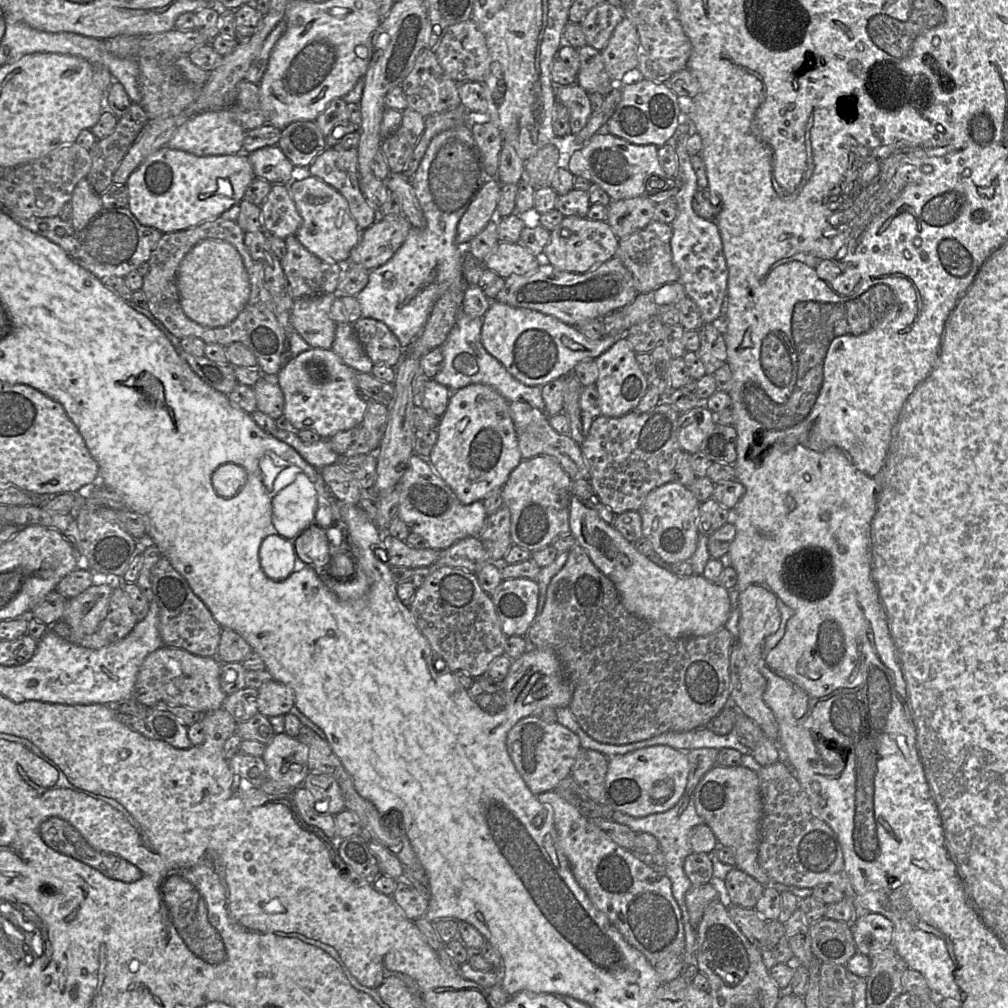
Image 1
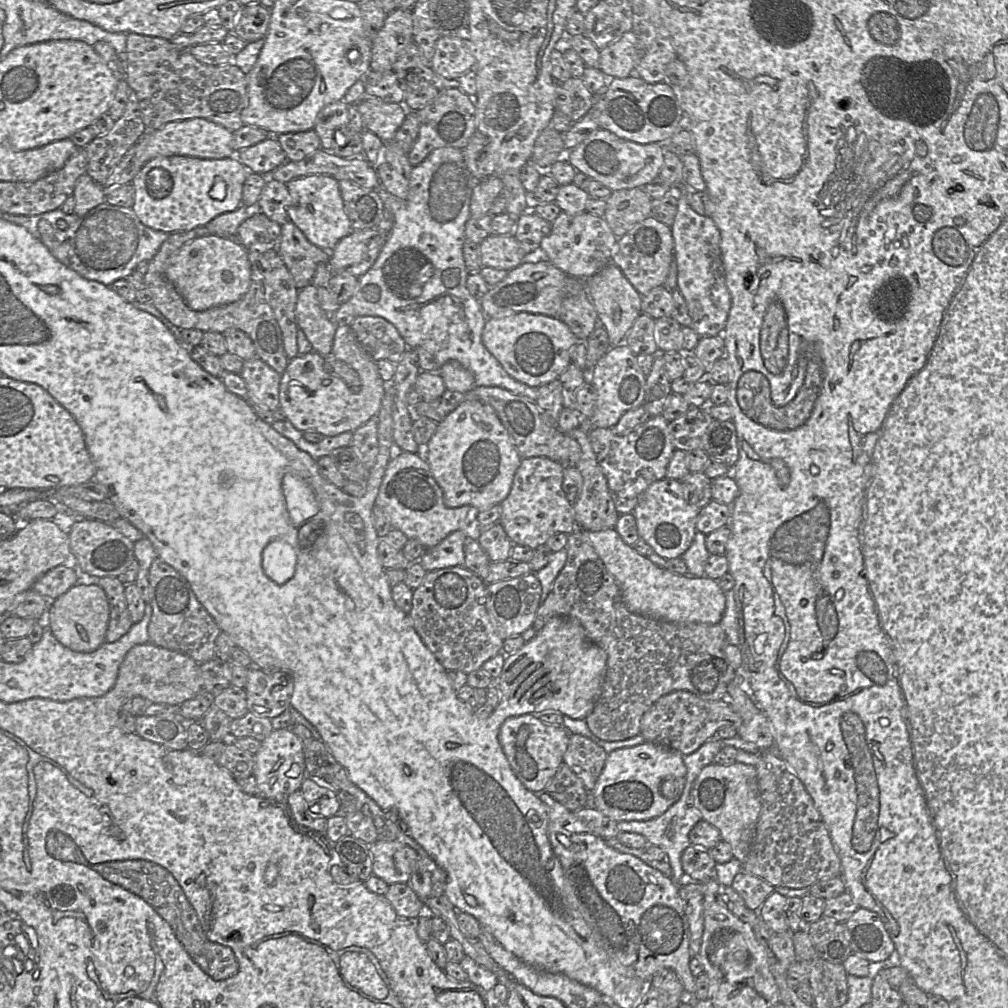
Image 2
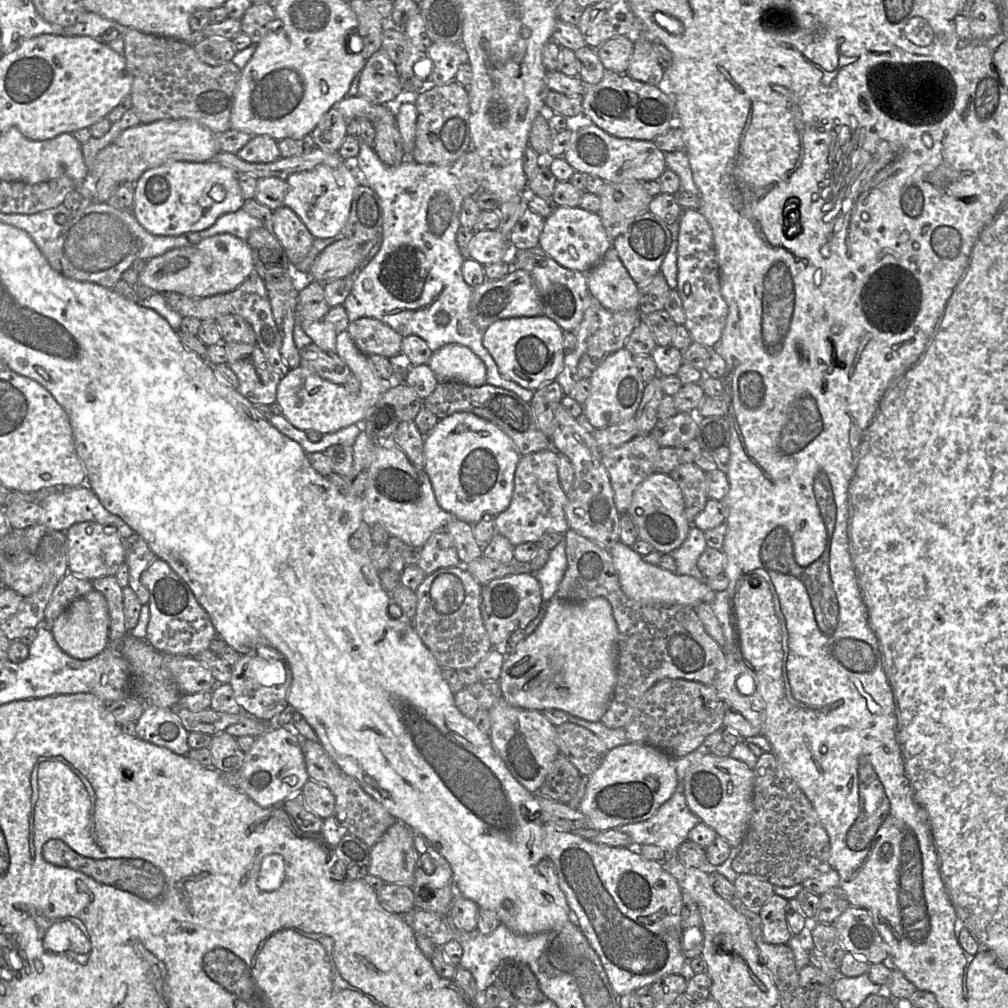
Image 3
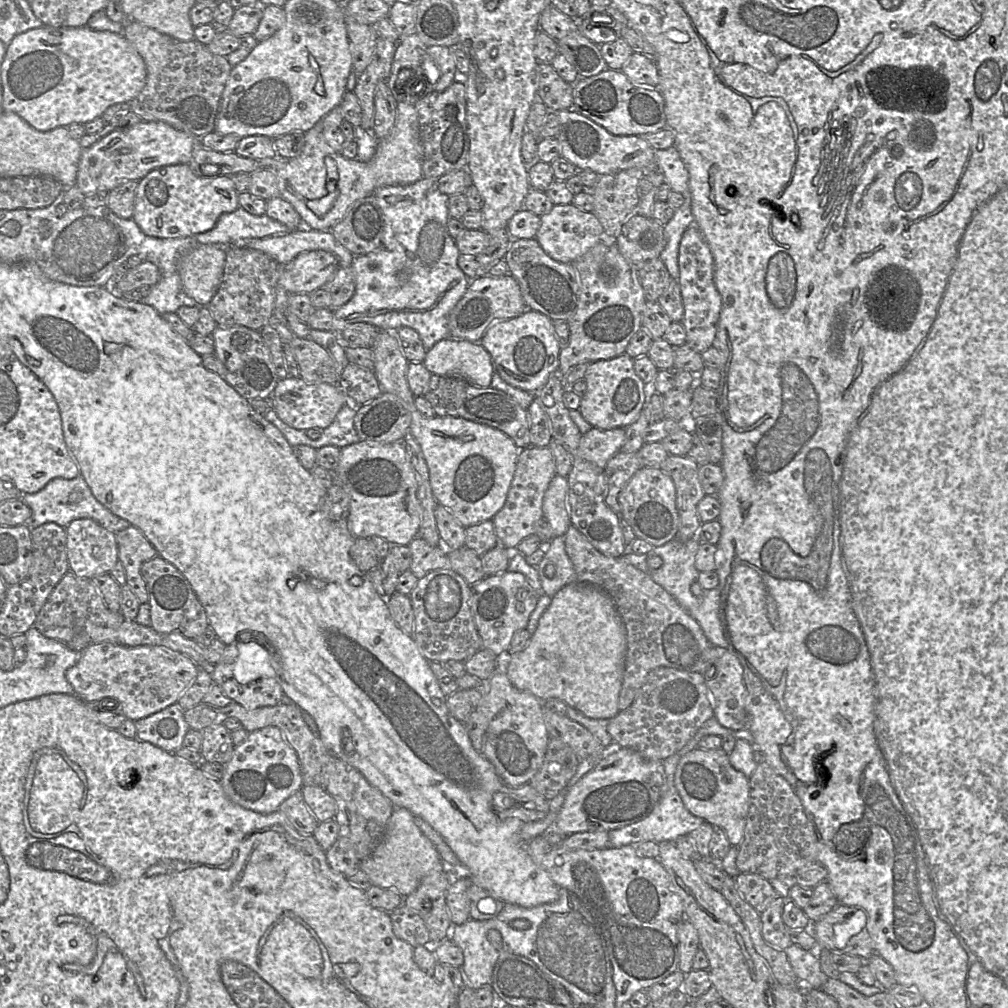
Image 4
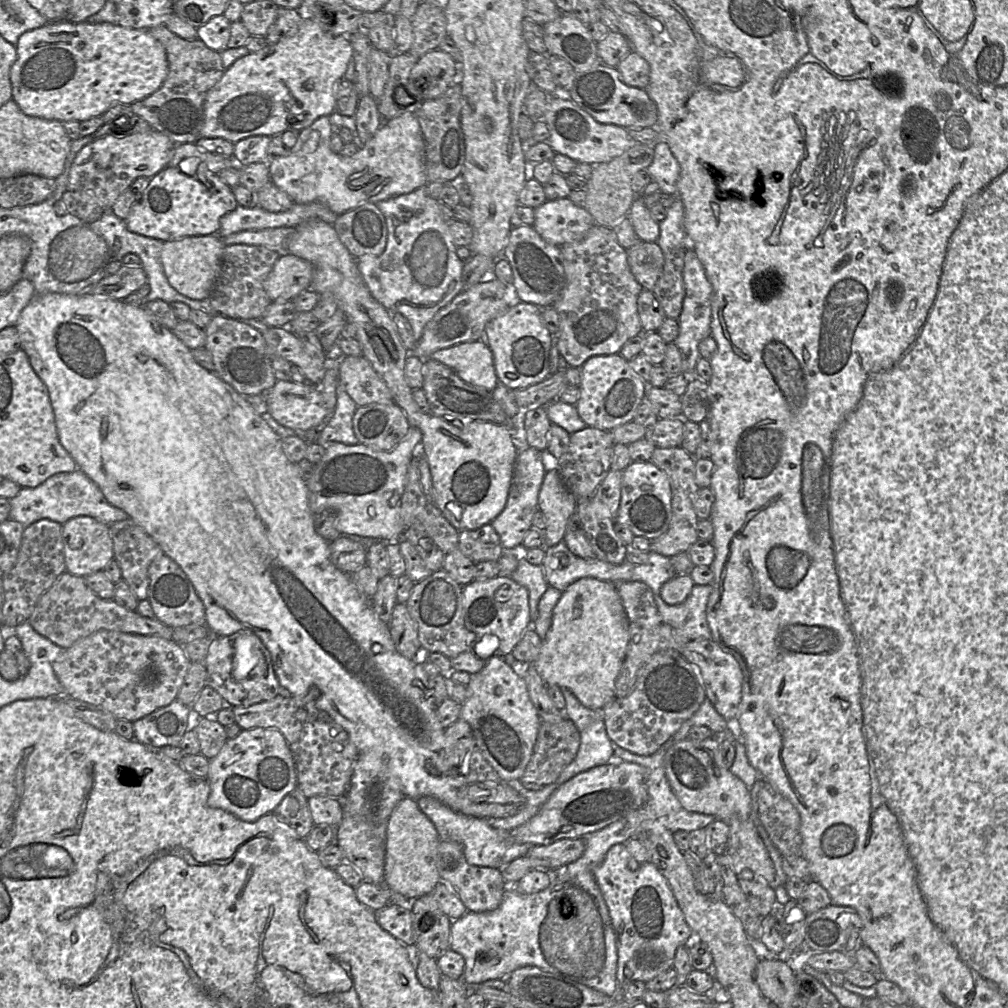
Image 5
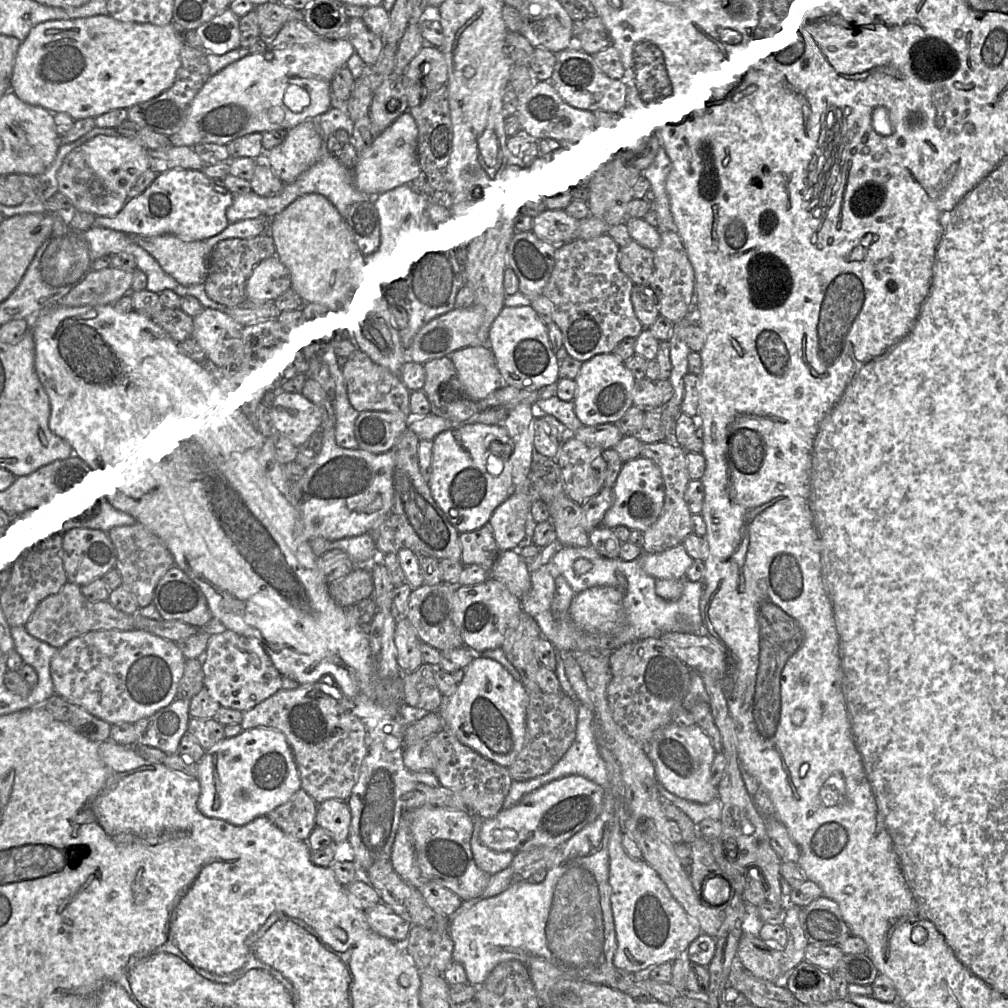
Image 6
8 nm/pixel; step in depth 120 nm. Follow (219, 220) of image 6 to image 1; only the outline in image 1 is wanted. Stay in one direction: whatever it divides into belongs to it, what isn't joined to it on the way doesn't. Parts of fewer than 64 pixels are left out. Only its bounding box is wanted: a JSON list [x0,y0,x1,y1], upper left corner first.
[128,146,255,234]

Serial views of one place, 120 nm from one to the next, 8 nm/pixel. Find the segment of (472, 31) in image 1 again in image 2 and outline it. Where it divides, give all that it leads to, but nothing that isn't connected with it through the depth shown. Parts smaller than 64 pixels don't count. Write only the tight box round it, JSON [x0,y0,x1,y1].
[430,36,475,80]

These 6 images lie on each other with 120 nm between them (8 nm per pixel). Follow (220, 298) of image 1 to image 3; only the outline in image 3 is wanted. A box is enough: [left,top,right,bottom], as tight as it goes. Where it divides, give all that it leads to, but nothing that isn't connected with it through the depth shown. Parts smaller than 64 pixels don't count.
[138,233,254,298]

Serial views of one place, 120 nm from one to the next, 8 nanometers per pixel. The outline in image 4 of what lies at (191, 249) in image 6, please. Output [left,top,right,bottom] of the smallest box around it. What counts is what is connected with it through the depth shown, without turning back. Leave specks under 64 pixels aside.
[178,244,226,307]

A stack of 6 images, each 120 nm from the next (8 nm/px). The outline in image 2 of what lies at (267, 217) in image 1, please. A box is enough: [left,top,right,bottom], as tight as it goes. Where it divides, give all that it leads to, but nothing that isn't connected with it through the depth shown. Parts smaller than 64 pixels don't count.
[257,179,292,225]

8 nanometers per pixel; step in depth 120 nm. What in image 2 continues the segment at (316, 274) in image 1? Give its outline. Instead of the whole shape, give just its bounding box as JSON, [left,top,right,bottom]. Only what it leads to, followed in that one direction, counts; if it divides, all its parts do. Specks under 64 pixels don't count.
[278,220,330,290]

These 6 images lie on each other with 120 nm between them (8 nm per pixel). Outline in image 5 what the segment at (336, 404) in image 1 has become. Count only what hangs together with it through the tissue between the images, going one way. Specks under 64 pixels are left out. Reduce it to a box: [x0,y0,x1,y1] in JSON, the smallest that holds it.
[267,380,327,433]

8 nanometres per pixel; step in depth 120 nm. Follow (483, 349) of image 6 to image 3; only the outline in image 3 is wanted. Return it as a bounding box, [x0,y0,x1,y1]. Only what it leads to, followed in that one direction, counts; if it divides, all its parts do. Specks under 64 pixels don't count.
[427,343,486,386]

